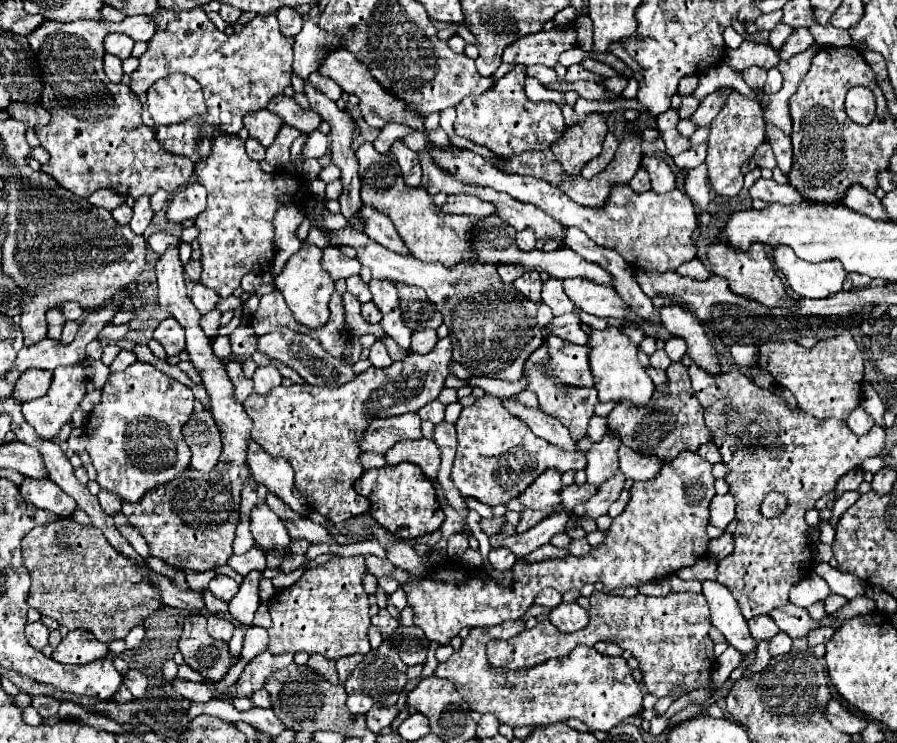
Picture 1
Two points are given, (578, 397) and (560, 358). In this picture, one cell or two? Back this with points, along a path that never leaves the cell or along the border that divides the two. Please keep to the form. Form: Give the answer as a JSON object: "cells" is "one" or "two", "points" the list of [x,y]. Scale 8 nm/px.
{"cells":"two","points":[[545,343],[549,345],[550,350],[550,363],[546,365],[546,371],[551,376],[554,376],[560,385],[594,387]]}

